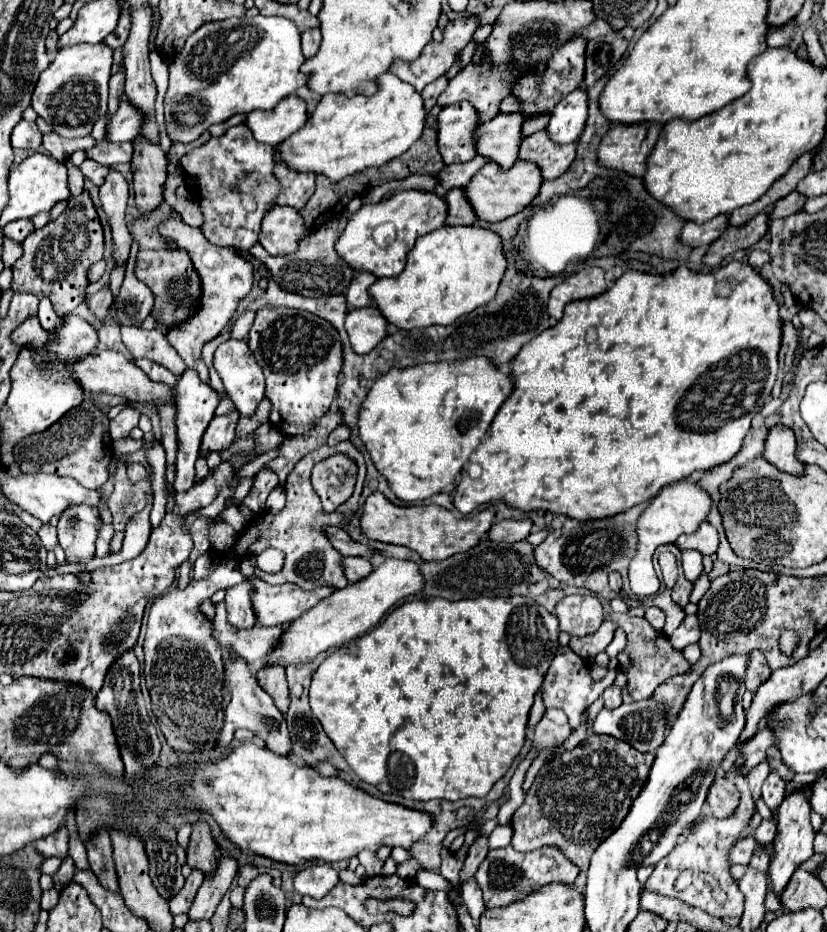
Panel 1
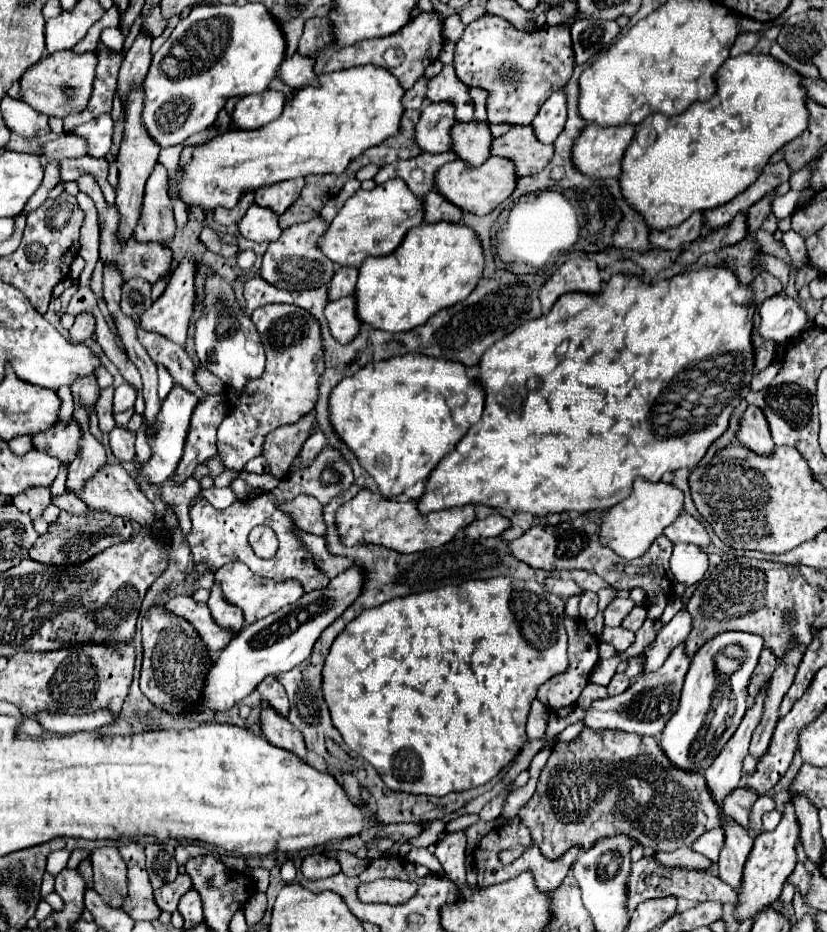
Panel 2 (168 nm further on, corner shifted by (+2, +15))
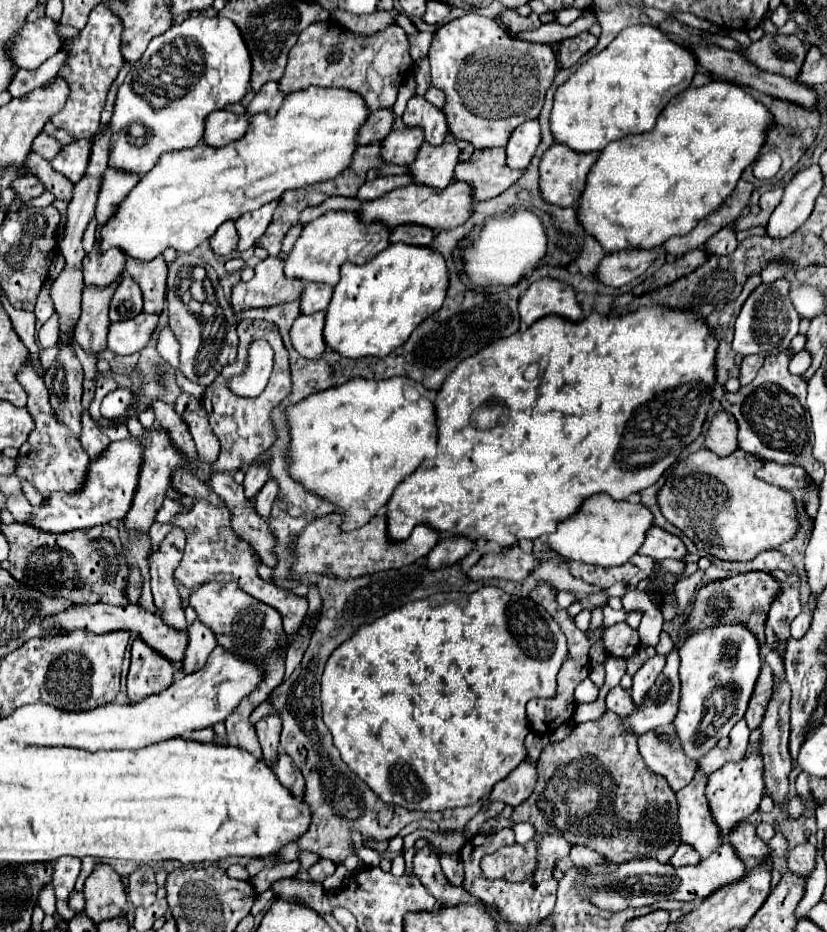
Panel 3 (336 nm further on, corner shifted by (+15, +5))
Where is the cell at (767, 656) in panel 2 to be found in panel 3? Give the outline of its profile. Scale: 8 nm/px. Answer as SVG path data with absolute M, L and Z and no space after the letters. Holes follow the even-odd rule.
M763 665L761 669L761 675L757 679L757 687L753 691L753 697L749 701L749 707L747 707L747 713L745 713L745 721L749 725L749 729L757 729L763 721L763 715L765 715L765 709L767 709L767 703L771 699L771 687L773 687L773 675L771 675L771 669L767 665Z

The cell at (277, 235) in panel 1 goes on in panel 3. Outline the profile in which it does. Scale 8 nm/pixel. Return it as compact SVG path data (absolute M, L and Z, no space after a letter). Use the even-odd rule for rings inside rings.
M223 223L215 231L213 239L209 239L209 247L217 255L231 255L237 241L239 241L239 235L237 235L237 229L235 229L235 223Z

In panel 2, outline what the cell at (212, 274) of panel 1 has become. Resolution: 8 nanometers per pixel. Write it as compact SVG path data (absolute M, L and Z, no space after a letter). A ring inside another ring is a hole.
M186 255L174 269L172 277L170 277L170 283L166 287L166 291L160 295L158 301L152 303L152 307L140 315L140 325L146 329L146 331L154 331L154 333L160 333L164 337L168 337L170 341L178 343L178 345L186 345L186 339L188 339L188 327L192 323L192 317L194 317L194 309L196 309L196 285L194 285L194 279L196 279L196 259L192 255Z

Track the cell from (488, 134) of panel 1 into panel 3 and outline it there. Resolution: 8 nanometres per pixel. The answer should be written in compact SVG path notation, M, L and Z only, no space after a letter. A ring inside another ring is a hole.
M423 143L419 147L415 161L407 165L407 175L413 177L415 185L445 189L453 179L453 169L455 169L457 163L459 163L459 149L457 149L455 143L443 143L441 147L429 147L429 143Z

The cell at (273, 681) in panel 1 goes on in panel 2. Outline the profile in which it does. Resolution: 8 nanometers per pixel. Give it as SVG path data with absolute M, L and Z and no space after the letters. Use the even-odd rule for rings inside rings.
M268 675L256 689L260 691L262 699L268 705L272 705L280 715L288 713L288 697L286 697L286 691L282 689L282 685L278 683L276 675Z

